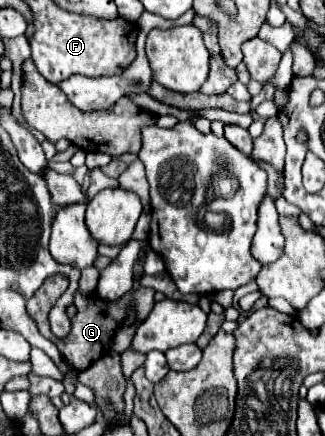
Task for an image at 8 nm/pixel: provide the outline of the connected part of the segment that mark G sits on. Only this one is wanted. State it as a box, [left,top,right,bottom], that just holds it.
[27,287,155,371]

